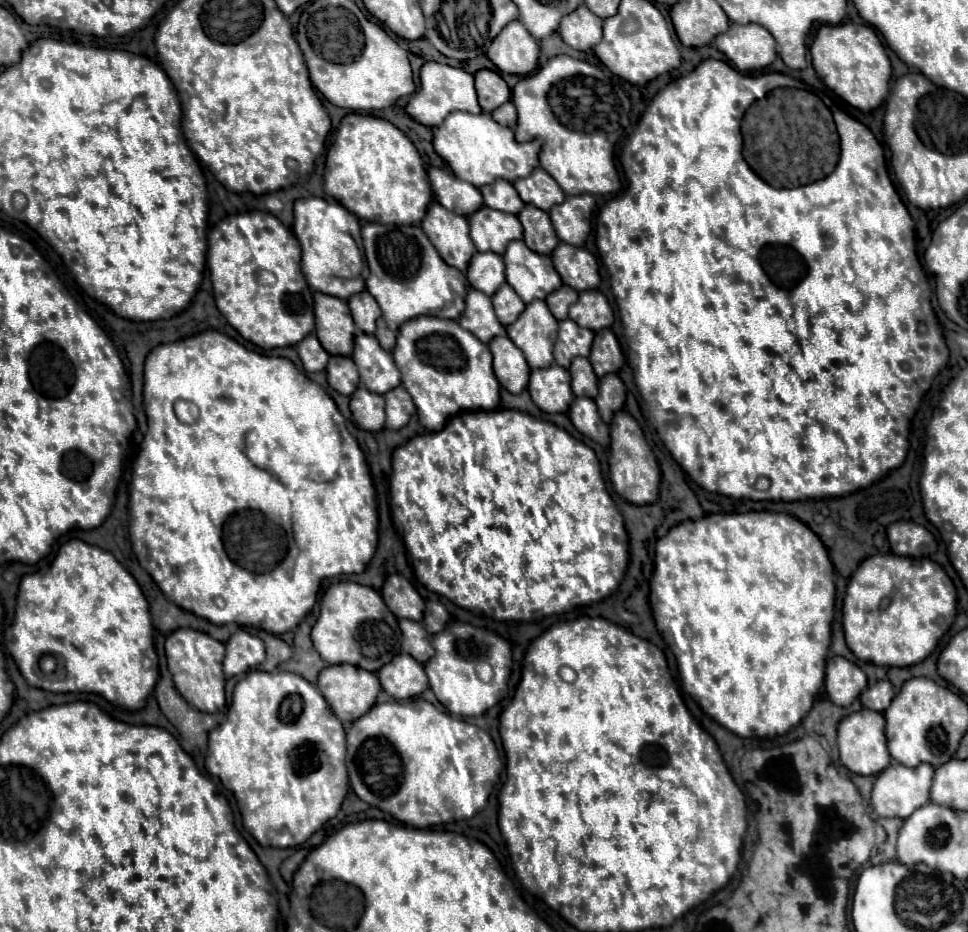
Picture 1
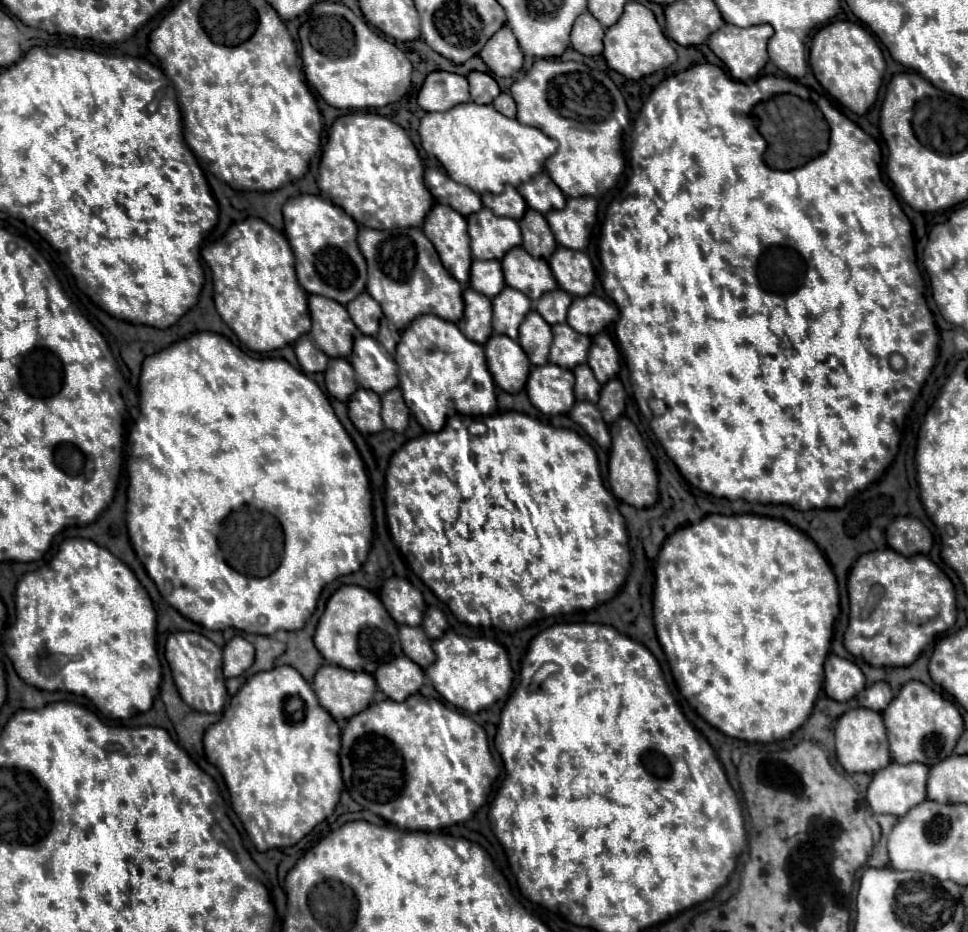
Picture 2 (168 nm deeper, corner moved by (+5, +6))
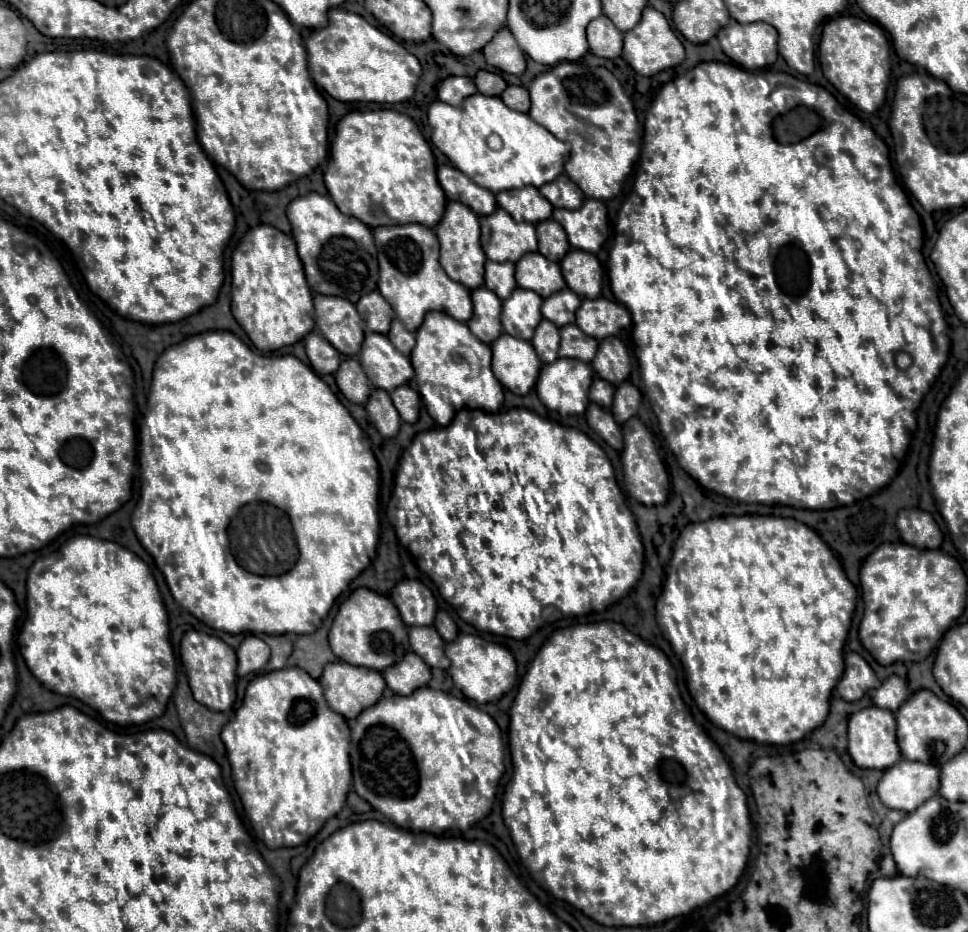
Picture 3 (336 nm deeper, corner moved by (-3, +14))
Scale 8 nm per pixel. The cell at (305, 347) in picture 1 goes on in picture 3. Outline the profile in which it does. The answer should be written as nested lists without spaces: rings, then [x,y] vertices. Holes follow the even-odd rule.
[[[311,332],[305,336],[305,350],[309,356],[309,362],[315,372],[319,374],[335,374],[337,366],[341,364],[341,354],[321,338],[321,334]]]

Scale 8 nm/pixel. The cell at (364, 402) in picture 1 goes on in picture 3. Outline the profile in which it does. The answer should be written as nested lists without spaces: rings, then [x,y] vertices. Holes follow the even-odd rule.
[[[373,390],[369,402],[367,402],[367,414],[377,428],[377,432],[383,438],[393,438],[399,432],[401,420],[397,414],[397,408],[391,402],[391,396],[385,390]]]

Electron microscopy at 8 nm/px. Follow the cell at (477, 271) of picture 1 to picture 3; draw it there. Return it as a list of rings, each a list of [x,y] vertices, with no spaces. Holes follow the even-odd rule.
[[[487,262],[485,264],[485,288],[493,290],[501,300],[509,298],[509,294],[517,288],[513,278],[513,262]]]

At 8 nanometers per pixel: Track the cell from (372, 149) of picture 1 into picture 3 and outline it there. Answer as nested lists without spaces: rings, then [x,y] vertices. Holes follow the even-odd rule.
[[[394,109],[350,110],[337,124],[337,134],[331,144],[331,158],[325,172],[325,186],[333,202],[343,214],[361,218],[369,228],[377,226],[401,226],[417,222],[421,226],[435,228],[445,212],[445,192],[437,182],[435,158],[421,136],[415,122]]]

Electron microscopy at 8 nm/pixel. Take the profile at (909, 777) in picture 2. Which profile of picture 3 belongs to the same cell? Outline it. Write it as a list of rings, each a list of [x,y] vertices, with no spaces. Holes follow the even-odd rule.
[[[899,760],[885,770],[879,782],[879,798],[887,808],[913,812],[939,790],[939,768],[923,762]]]

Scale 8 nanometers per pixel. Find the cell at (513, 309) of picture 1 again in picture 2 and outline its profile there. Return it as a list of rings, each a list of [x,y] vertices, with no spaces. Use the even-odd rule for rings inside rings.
[[[505,286],[497,298],[493,298],[493,330],[517,340],[519,324],[531,310],[531,302],[519,290]]]

